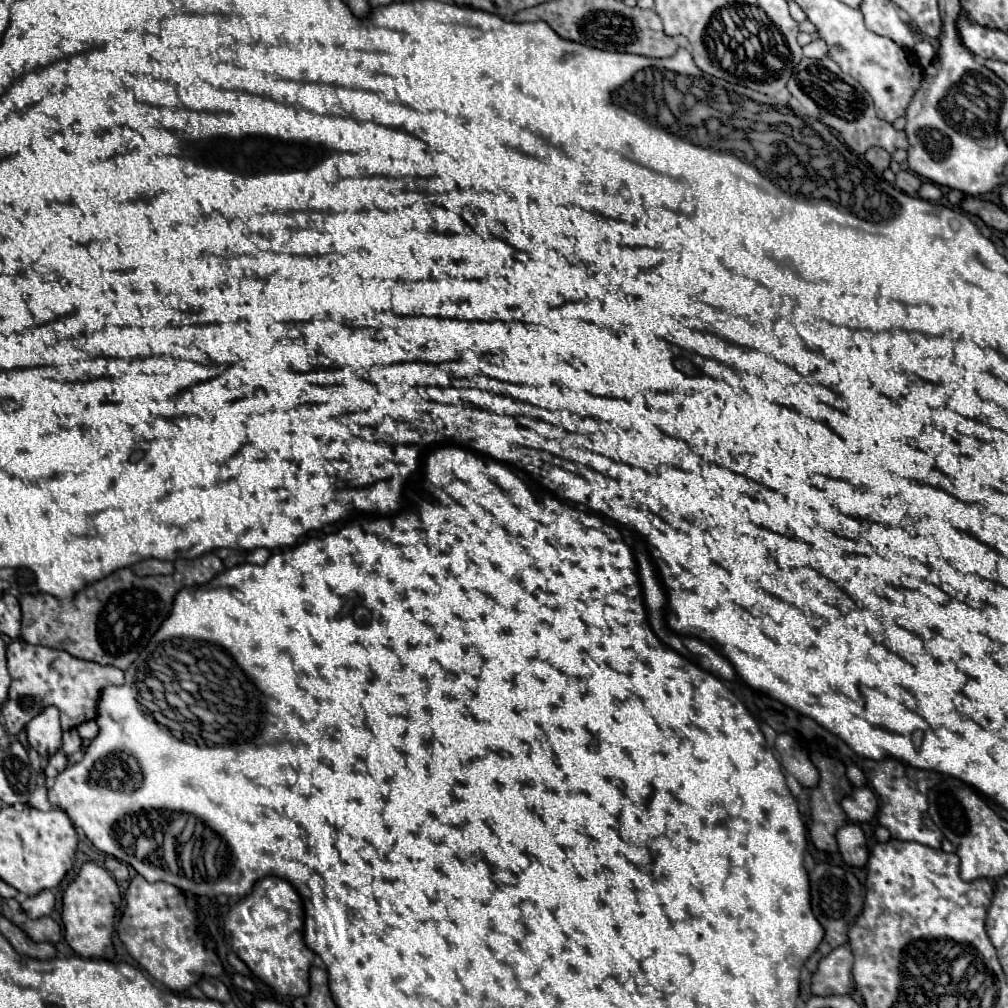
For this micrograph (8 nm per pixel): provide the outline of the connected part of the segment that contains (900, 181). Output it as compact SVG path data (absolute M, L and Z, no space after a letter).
M900 171L896 175L896 187L900 191L904 191L906 195L914 197L918 193L918 189L920 189L920 179L914 173L910 173L910 171Z

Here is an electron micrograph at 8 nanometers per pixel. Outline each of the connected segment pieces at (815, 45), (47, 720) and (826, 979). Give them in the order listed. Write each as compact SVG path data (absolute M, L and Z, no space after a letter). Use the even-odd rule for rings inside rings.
M812 39L804 49L802 49L804 57L824 57L828 55L828 49L826 49L826 43L822 39Z
M54 705L42 709L28 725L28 743L34 747L42 757L54 755L62 747L62 729L58 719L58 709Z
M848 947L832 949L812 975L814 995L842 995L852 987L852 965L854 957Z

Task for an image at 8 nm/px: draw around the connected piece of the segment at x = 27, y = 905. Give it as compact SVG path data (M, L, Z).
M42 891L42 893L34 895L34 897L22 897L20 905L28 913L28 917L40 919L40 917L50 915L54 911L56 899L54 899L54 895L50 891Z

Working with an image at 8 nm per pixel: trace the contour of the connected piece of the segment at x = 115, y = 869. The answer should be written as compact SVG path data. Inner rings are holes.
M108 857L108 859L106 859L106 869L112 873L112 877L114 877L116 881L128 881L128 879L130 879L128 867L126 867L122 861L114 859L114 857Z

